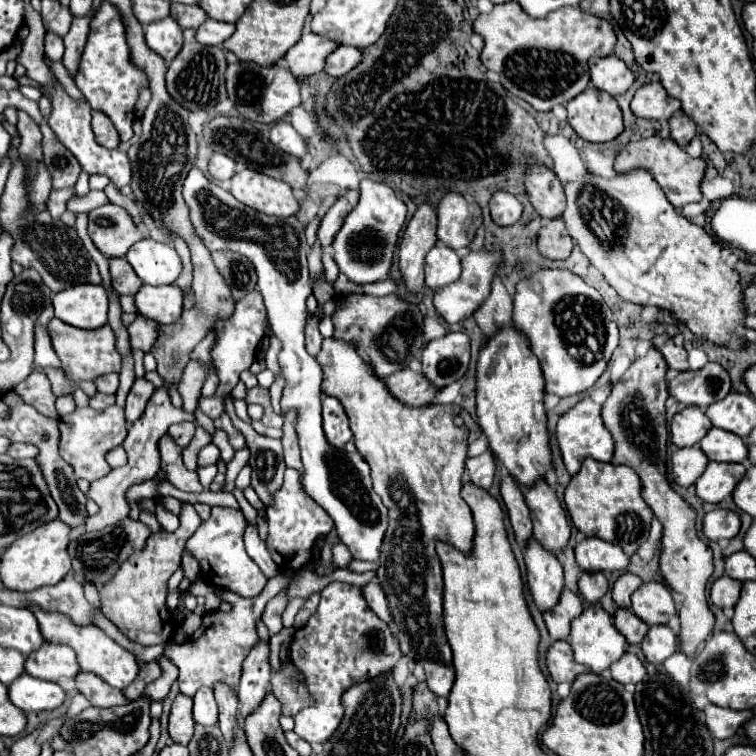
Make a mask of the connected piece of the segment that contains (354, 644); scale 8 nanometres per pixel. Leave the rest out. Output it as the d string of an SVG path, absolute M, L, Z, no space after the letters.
M334 581L324 587L318 611L310 617L306 627L294 633L290 647L290 659L304 673L308 689L314 697L314 705L302 709L294 721L294 731L308 743L324 743L338 727L344 707L342 693L364 679L372 679L384 671L390 671L402 657L398 641L392 635L388 623L376 617L366 605L360 587Z

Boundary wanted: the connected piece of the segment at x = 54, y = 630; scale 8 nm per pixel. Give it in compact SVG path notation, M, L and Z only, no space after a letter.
M32 607L32 613L36 615L36 619L40 623L40 631L42 631L46 641L68 645L76 651L76 657L78 657L78 663L80 663L82 671L88 671L88 673L94 673L94 675L102 677L108 685L112 685L116 689L126 689L134 681L134 677L138 675L140 665L138 665L136 657L130 651L126 651L124 647L120 647L114 639L110 639L102 629L98 629L98 627L78 627L66 615L40 611L38 607Z

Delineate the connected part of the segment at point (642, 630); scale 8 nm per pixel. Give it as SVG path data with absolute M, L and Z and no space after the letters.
M616 609L614 625L624 635L624 639L626 639L628 645L638 645L644 639L646 631L648 631L648 625L642 619L638 619L628 609Z

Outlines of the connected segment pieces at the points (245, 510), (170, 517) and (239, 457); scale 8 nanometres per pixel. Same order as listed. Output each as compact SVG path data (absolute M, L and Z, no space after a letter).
M234 489L232 491L233 495L235 496L235 498L237 499L241 511L245 517L245 519L253 524L254 526L257 526L257 516L258 516L258 512L257 510L251 506L251 504L247 501L247 499L245 498L243 491L239 490L239 489Z
M160 495L154 497L154 505L156 505L156 519L160 521L162 529L166 529L166 531L176 531L176 529L178 529L178 517L176 517L174 513L164 511L164 507L162 507L162 503L160 503Z
M242 449L242 451L236 451L234 459L228 463L228 469L226 469L226 483L224 483L224 491L232 491L234 489L234 479L238 475L238 471L248 463L248 449Z

